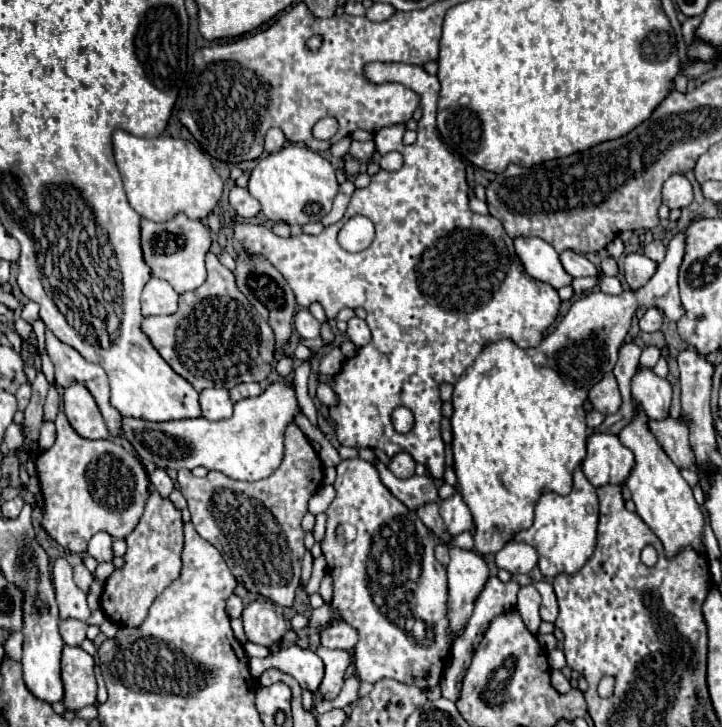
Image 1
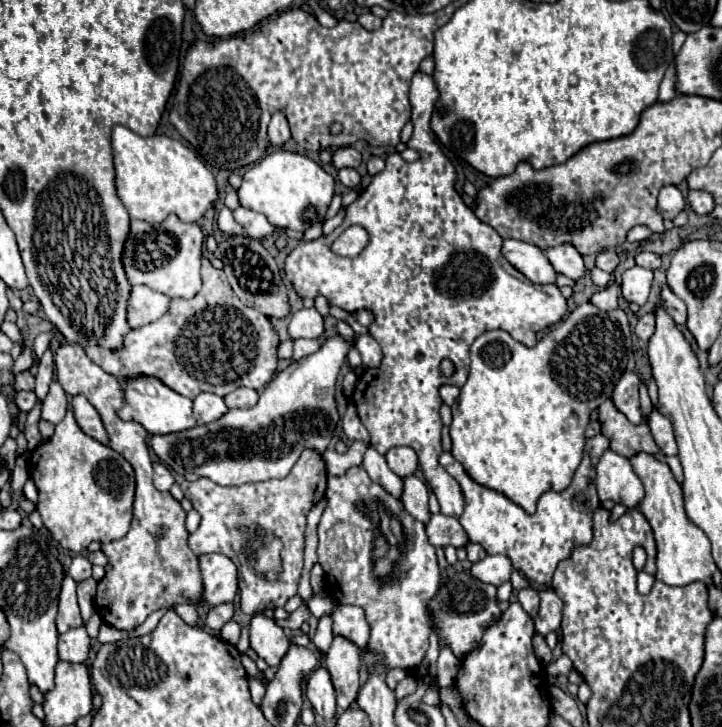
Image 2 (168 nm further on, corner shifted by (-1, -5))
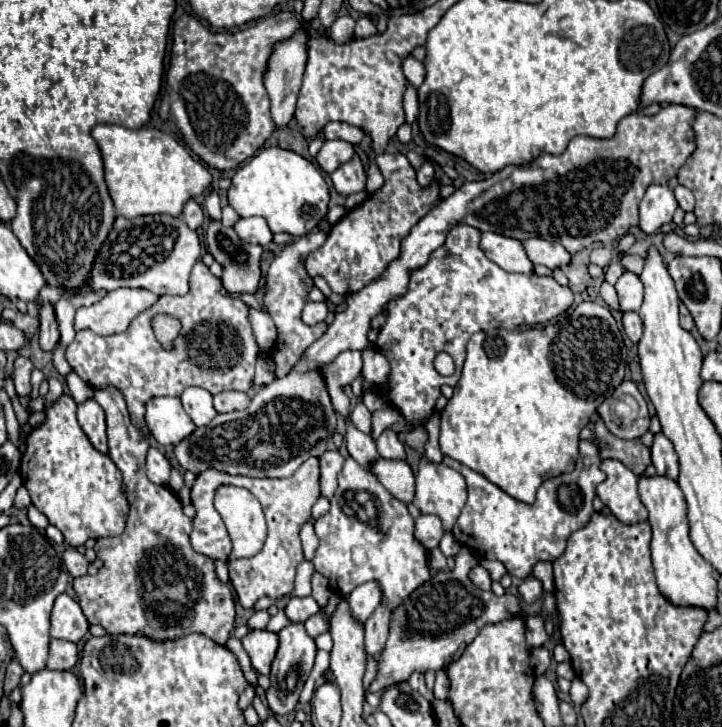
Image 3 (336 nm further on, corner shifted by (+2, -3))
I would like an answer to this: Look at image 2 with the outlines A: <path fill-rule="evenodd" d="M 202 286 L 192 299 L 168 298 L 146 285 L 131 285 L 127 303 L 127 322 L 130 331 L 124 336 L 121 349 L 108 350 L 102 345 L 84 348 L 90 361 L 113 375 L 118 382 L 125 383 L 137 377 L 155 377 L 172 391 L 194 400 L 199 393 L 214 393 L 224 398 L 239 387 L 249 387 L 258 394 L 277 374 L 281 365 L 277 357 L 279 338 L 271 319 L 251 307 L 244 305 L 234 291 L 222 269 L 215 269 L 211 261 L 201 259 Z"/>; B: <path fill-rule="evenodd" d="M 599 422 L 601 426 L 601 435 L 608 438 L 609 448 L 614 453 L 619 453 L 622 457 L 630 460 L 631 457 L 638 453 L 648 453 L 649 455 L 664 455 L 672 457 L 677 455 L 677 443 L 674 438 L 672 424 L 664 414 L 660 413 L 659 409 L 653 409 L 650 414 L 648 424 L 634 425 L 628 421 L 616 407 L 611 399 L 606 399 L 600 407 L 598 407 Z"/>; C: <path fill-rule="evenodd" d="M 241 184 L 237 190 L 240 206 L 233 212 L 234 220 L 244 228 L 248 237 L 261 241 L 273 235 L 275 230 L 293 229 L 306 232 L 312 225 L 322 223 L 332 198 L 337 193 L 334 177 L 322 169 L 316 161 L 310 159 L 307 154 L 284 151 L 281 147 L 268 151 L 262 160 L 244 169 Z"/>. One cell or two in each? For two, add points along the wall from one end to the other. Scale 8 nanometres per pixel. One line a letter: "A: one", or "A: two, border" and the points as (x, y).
A: two, border (171, 298), (167, 310), (161, 316), (130, 330)
B: two, border (648, 424), (651, 437), (659, 452)
C: two, border (240, 206), (260, 212), (277, 229)

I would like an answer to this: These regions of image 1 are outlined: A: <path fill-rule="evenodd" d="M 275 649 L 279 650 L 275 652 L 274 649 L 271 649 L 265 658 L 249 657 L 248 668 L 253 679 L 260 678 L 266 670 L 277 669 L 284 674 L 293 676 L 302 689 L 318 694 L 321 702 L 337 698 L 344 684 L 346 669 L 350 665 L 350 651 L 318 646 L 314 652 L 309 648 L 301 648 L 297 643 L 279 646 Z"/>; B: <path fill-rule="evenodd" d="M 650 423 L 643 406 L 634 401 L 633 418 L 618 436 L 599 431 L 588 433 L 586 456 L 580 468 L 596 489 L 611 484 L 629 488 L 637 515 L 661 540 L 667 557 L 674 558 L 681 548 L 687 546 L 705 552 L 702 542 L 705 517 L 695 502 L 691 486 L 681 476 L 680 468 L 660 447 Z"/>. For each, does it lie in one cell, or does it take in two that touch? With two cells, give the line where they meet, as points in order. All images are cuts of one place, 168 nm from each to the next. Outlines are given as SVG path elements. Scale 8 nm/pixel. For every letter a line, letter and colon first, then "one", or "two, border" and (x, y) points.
A: two, border (316, 651), (316, 655), (323, 664), (323, 675), (315, 690), (316, 692)
B: two, border (618, 436), (618, 439), (632, 453), (634, 458), (632, 467), (623, 482), (624, 484)

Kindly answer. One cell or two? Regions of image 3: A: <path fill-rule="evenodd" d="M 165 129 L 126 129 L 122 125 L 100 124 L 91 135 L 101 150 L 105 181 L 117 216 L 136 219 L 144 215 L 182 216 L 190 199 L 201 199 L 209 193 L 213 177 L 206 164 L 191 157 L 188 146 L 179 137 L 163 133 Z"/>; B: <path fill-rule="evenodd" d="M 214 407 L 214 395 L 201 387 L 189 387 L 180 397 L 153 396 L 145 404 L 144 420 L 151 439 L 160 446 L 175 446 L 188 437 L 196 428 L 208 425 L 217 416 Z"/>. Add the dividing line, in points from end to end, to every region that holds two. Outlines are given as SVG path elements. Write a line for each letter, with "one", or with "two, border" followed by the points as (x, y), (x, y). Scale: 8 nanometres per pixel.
A: one
B: two, border (180, 397), (182, 409), (196, 427)

